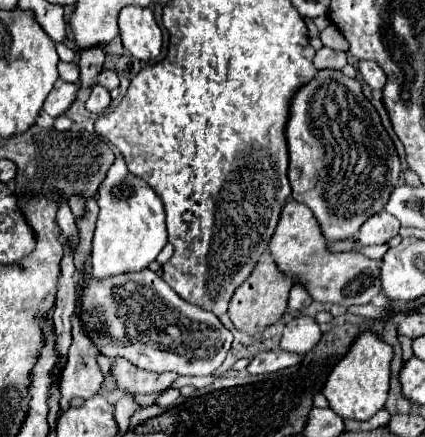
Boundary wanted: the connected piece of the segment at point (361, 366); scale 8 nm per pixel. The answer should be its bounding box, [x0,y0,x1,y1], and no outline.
[323,334,393,420]

